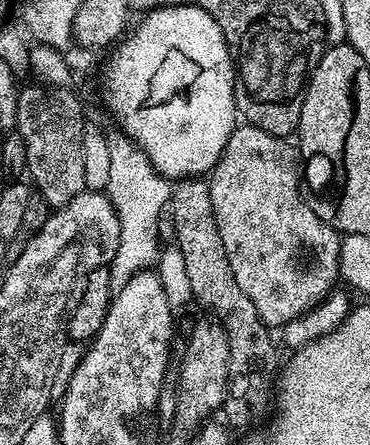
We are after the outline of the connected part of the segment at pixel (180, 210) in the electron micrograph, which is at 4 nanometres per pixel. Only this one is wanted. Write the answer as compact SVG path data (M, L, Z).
M197 176L175 181L168 203L168 214L174 217L174 238L184 256L193 301L203 306L222 323L228 336L228 388L226 389L225 421L231 427L250 426L269 415L276 398L276 379L280 373L278 350L270 339L271 327L260 320L260 312L248 300L248 295L236 284L232 276L232 264L228 264L228 252L224 252L224 240L220 240L220 228L216 228L216 216L212 208L210 183Z

